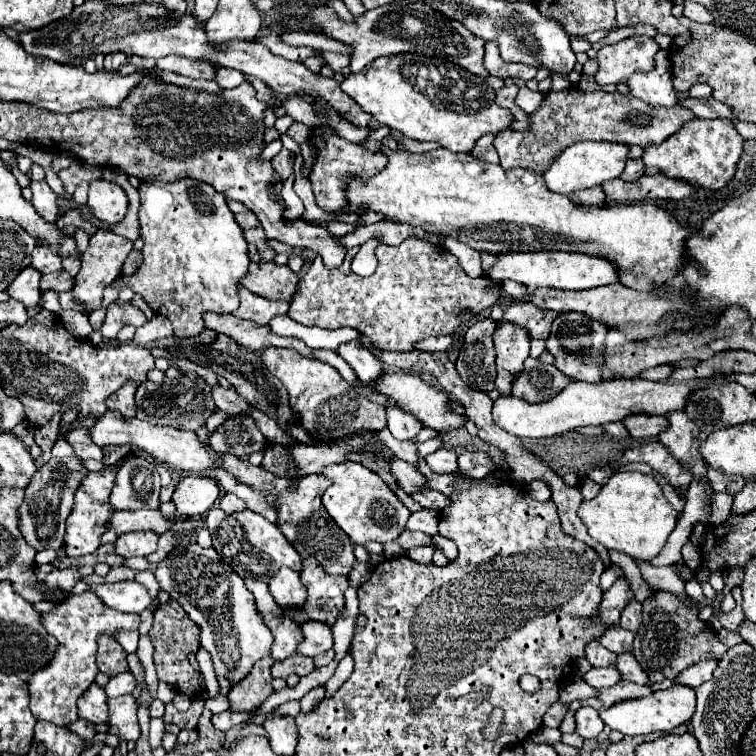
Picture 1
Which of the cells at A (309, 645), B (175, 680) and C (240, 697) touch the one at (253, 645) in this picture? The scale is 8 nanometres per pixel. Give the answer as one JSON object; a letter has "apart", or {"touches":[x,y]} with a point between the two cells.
{"A":"apart","B":{"touches":[190,617]},"C":{"touches":[251,669]}}

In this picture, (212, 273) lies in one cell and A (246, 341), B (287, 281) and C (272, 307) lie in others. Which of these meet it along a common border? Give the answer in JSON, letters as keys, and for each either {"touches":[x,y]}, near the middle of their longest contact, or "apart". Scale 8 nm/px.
{"A":{"touches":[214,311]},"B":{"touches":[247,273]},"C":{"touches":[239,299]}}

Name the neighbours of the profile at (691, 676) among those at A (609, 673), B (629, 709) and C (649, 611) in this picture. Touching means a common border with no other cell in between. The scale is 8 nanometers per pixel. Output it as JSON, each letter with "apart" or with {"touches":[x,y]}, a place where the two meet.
{"A":"apart","B":{"touches":[686,684]},"C":{"touches":[697,662]}}

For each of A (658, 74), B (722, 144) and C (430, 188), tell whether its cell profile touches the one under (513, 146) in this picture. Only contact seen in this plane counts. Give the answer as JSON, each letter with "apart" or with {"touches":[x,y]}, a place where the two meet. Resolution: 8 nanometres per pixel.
{"A":{"touches":[650,104]},"B":{"touches":[671,135]},"C":{"touches":[519,167]}}

